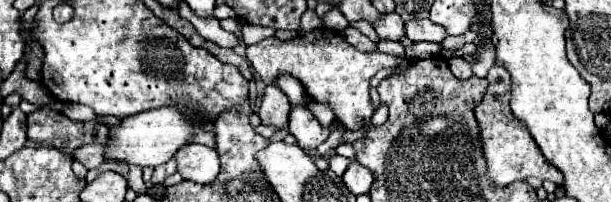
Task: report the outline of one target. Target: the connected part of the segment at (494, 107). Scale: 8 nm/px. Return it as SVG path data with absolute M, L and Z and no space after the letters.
M494 65L486 79L490 83L486 97L476 107L474 113L478 117L478 125L480 125L480 133L482 133L482 147L486 153L490 179L496 185L508 185L512 181L524 181L528 177L538 177L538 179L548 179L556 185L562 185L564 175L544 159L544 155L540 153L540 147L532 139L532 135L528 133L526 125L512 115L512 109L510 109L510 89L512 89L510 87L510 73L504 67Z

